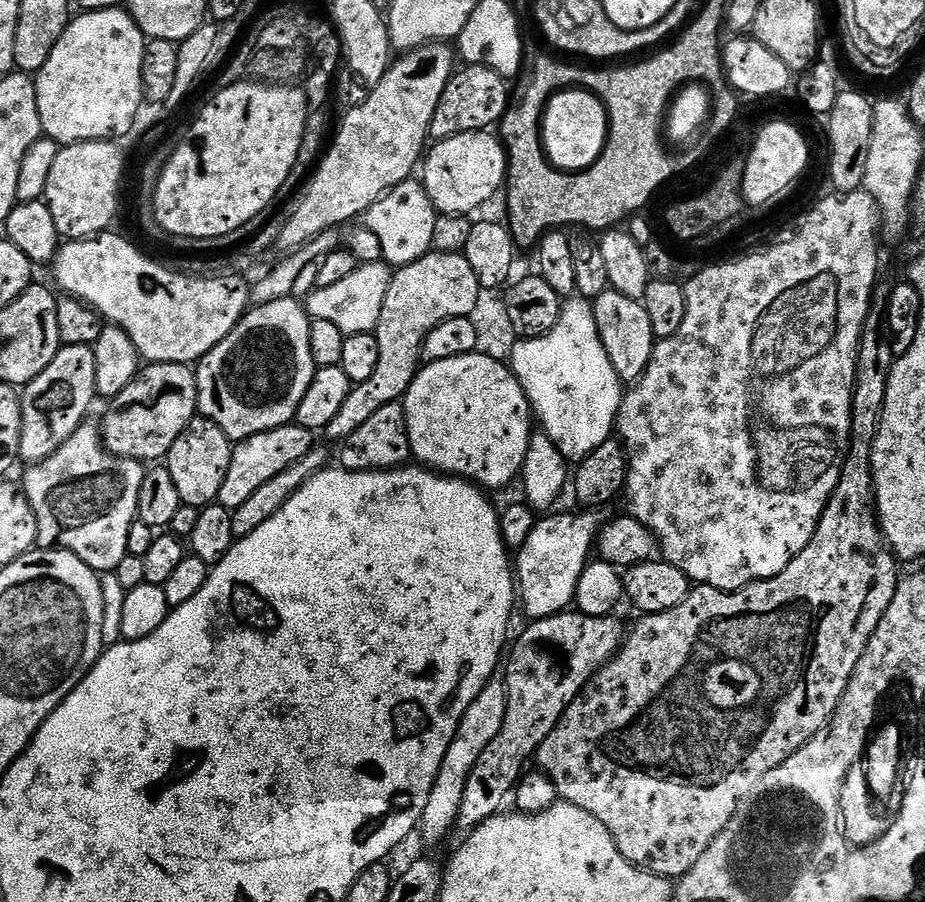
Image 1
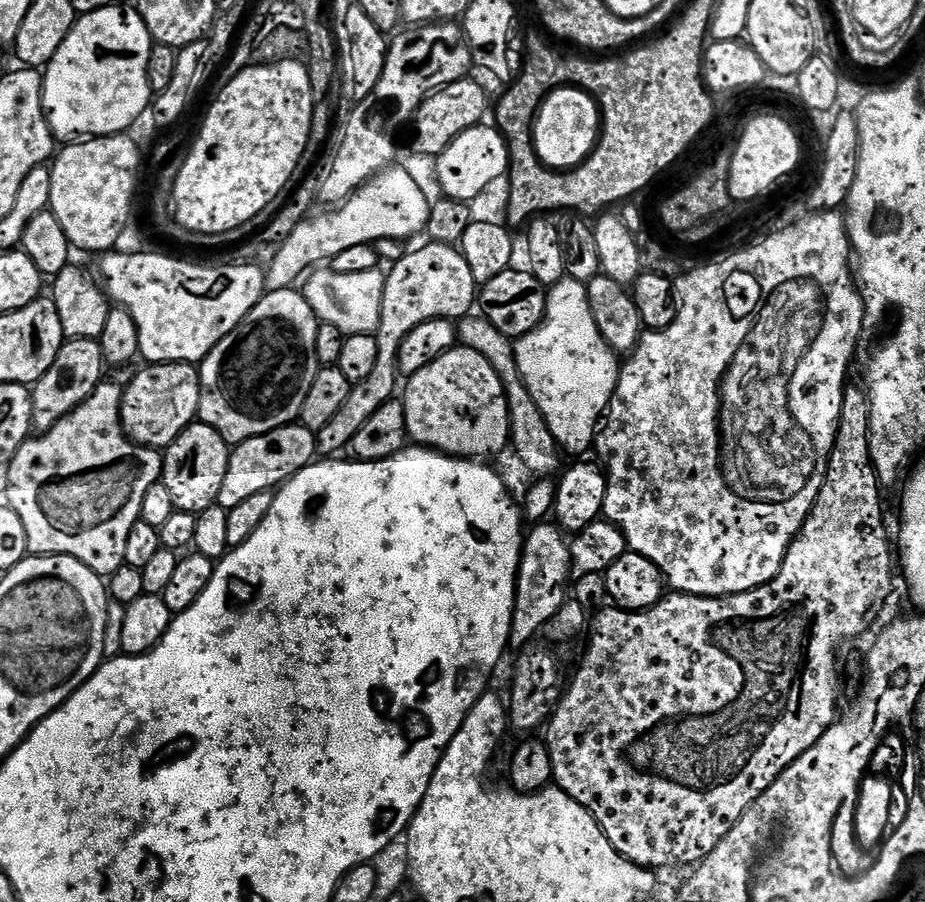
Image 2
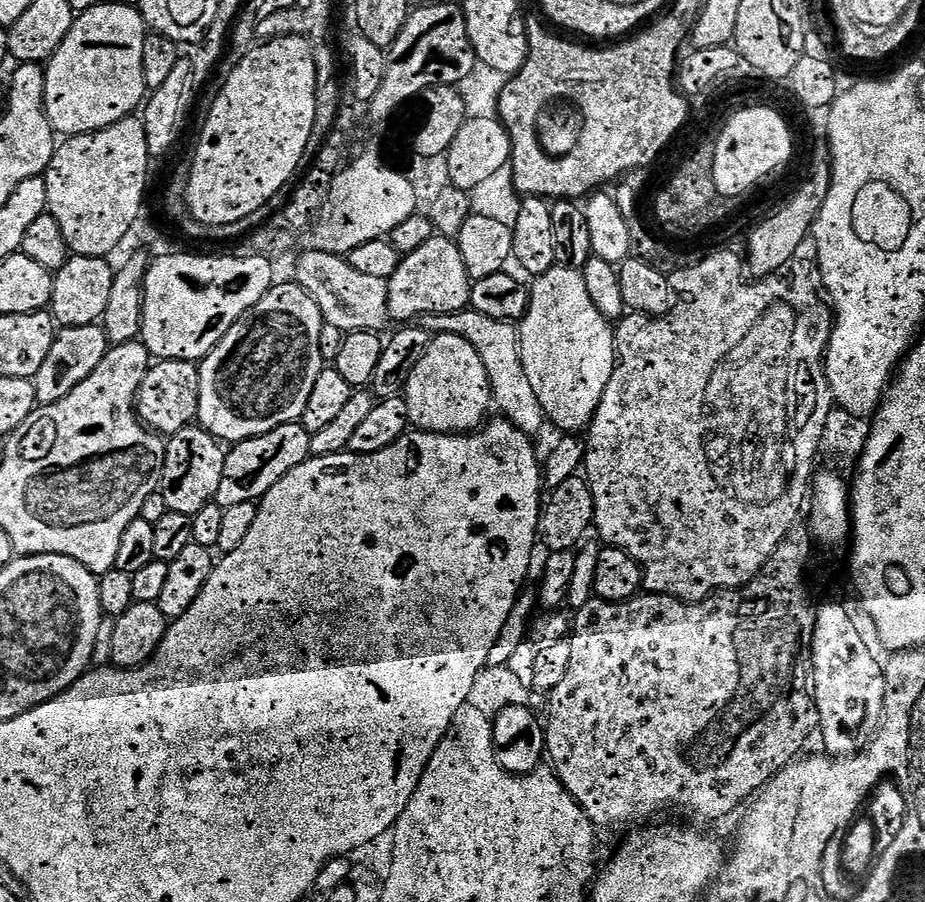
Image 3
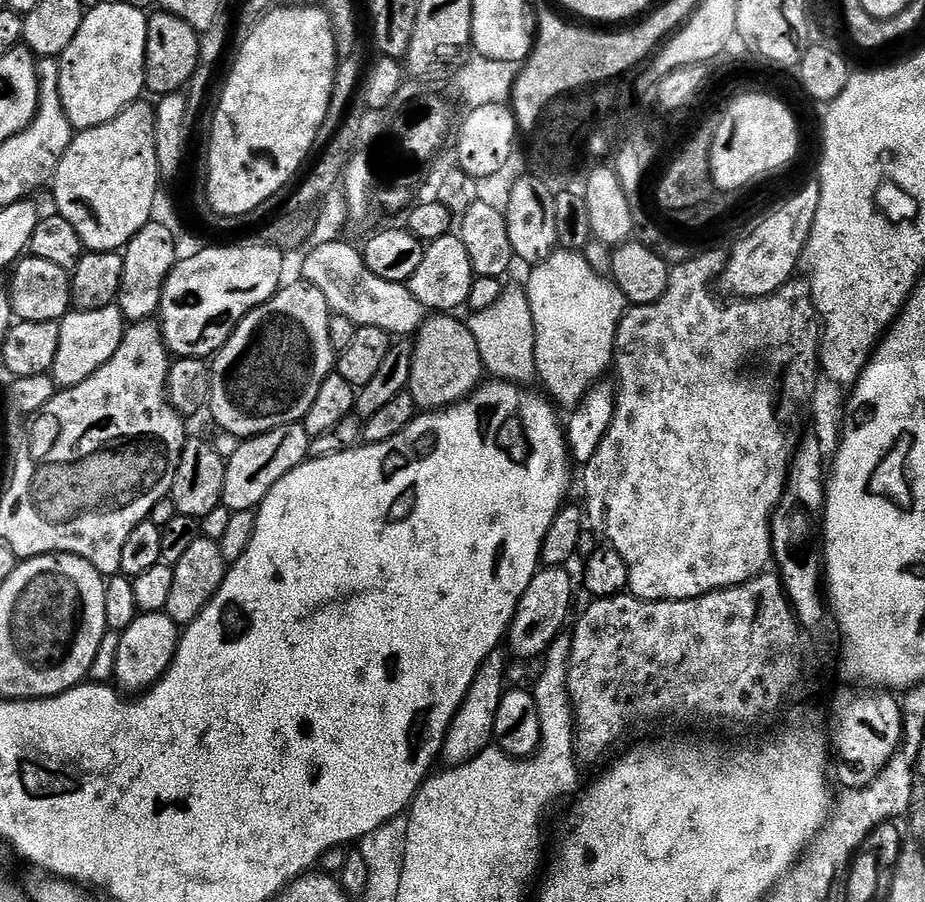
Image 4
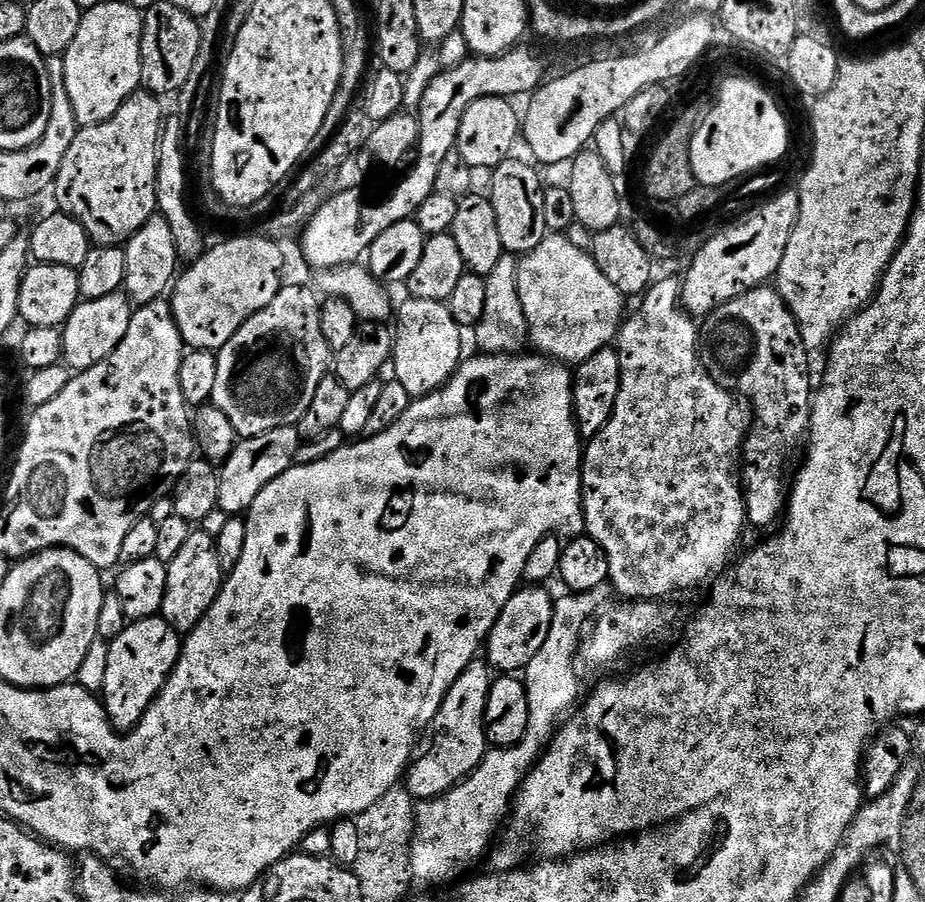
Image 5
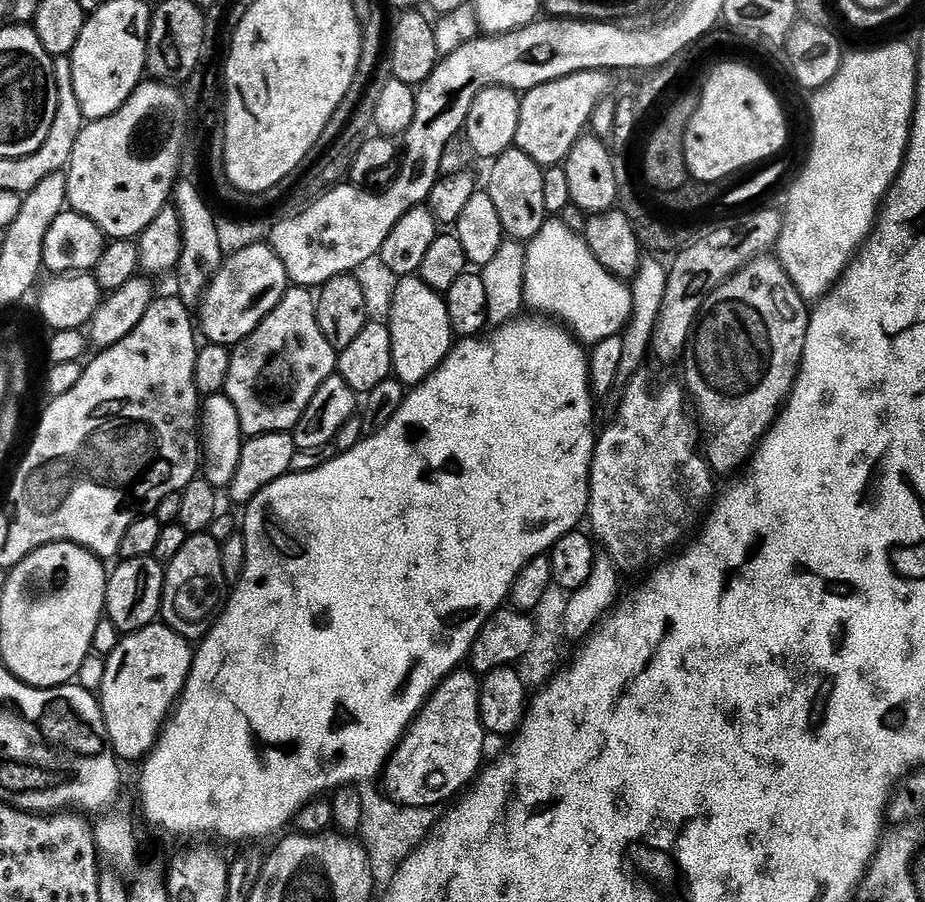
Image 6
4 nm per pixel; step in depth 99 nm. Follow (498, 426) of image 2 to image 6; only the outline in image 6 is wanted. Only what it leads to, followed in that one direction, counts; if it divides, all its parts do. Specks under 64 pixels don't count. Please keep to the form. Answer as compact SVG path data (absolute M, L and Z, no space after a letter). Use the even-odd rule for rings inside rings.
M416 274L398 280L387 325L392 343L392 371L395 379L401 380L406 386L421 384L430 373L435 372L437 366L447 358L454 347L454 333L450 326L450 314L446 310L444 296L426 286L426 282Z

